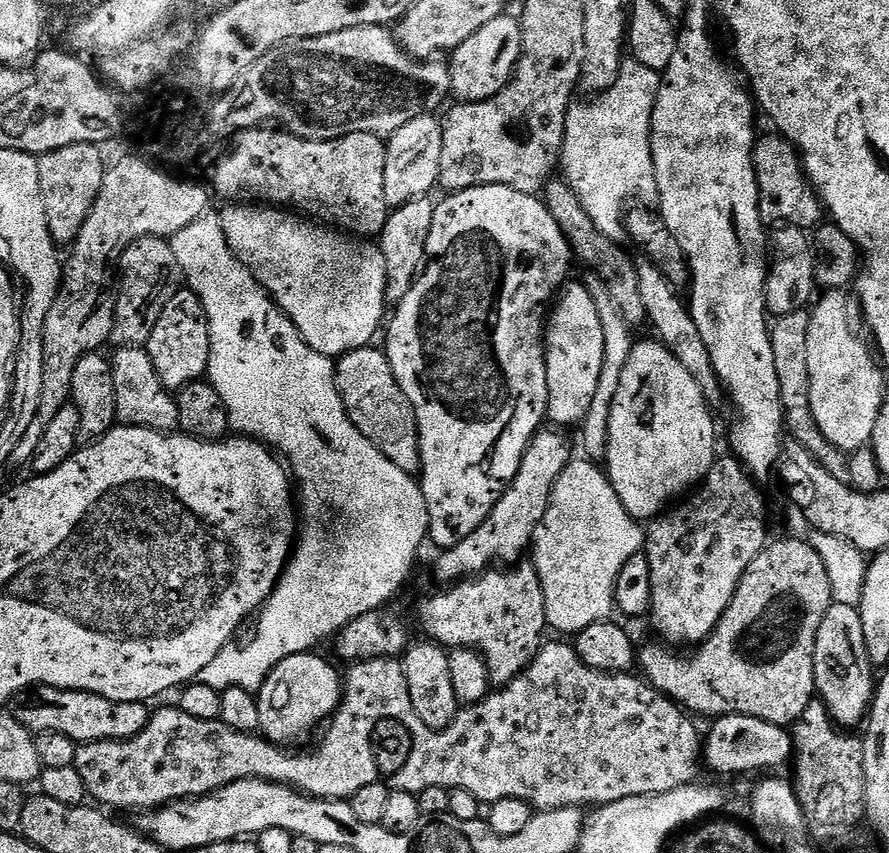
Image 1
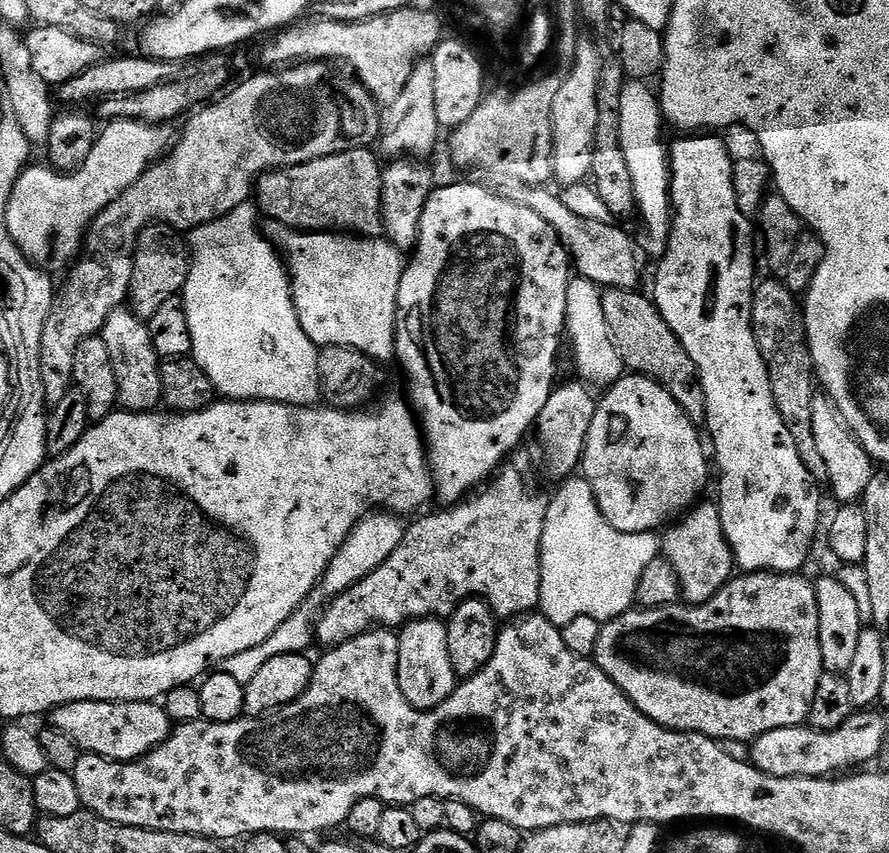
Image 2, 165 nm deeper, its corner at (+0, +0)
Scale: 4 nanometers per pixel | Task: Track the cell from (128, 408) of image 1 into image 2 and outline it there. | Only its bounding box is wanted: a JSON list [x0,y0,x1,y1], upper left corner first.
[102,306,164,412]

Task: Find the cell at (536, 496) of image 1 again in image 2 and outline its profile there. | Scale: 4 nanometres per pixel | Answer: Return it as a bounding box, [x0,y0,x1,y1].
[534,382,598,482]

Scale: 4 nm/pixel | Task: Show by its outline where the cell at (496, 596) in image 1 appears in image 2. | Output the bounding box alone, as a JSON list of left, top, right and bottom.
[314,447,549,649]

